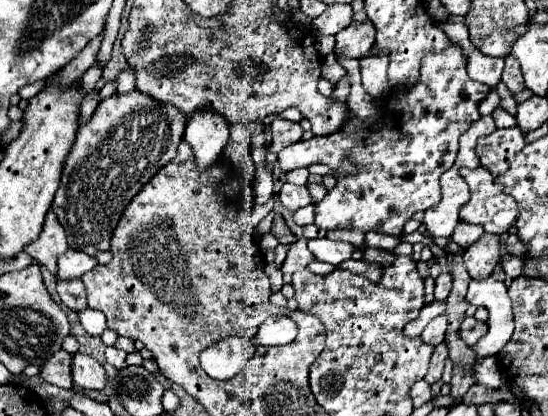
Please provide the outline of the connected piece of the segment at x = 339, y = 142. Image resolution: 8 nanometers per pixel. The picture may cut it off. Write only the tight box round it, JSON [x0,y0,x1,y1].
[278,45,492,235]

